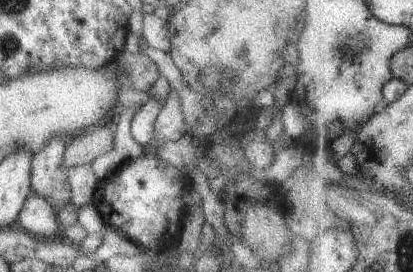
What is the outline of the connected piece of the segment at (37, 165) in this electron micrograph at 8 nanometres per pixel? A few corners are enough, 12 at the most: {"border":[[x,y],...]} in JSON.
{"border":[[63,137],[32,157],[36,194],[58,207],[70,202]]}

